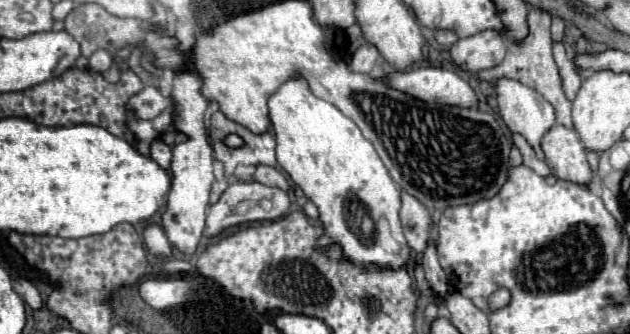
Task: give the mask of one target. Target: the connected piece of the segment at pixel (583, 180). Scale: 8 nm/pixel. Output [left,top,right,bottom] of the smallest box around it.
[543,125,593,185]

